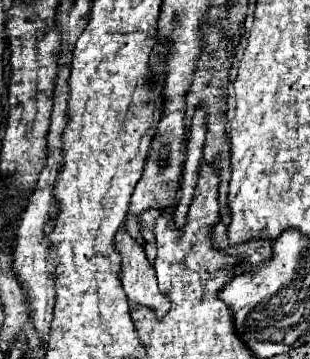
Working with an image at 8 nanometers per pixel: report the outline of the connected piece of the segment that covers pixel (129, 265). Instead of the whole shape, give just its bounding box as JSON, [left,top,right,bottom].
[114,228,170,320]

